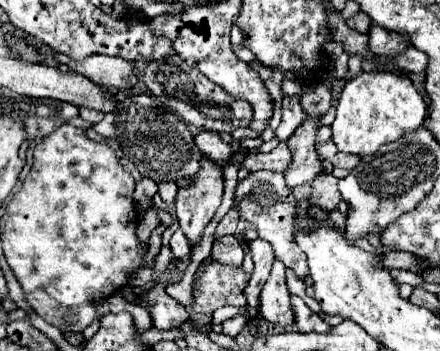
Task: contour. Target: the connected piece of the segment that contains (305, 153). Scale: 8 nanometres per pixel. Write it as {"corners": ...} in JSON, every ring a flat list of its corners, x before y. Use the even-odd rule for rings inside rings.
{"corners":[[307,114,307,120,303,124,299,124,297,130,287,140,287,146,293,152,291,168,287,168,287,172,283,172,289,188,293,188,297,184,311,182,323,170,317,148,315,148,315,138,319,132,319,120,321,120,319,116]]}

